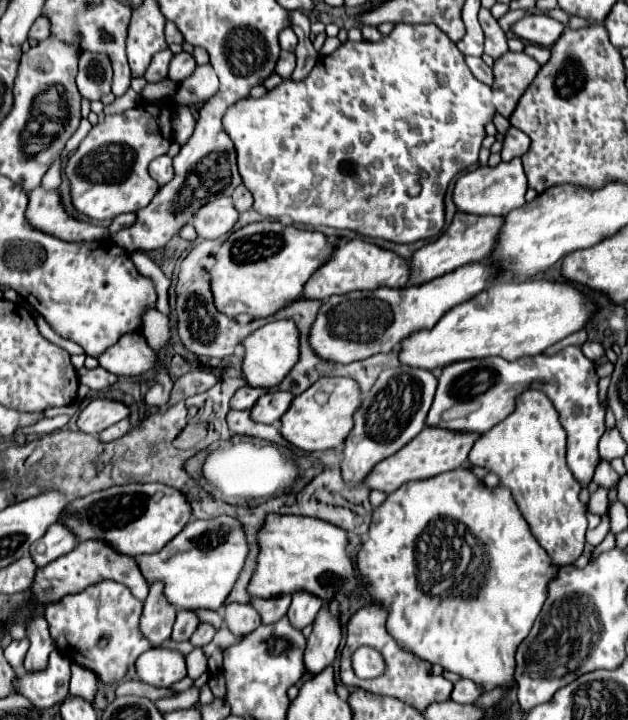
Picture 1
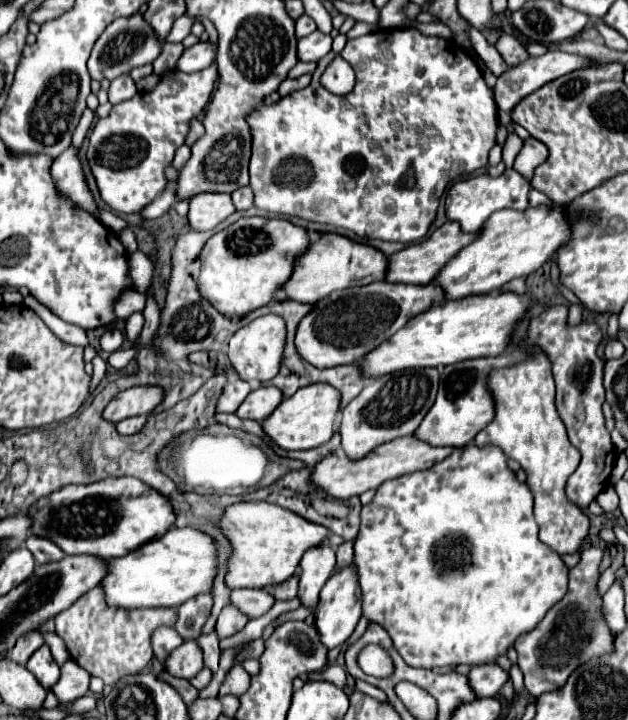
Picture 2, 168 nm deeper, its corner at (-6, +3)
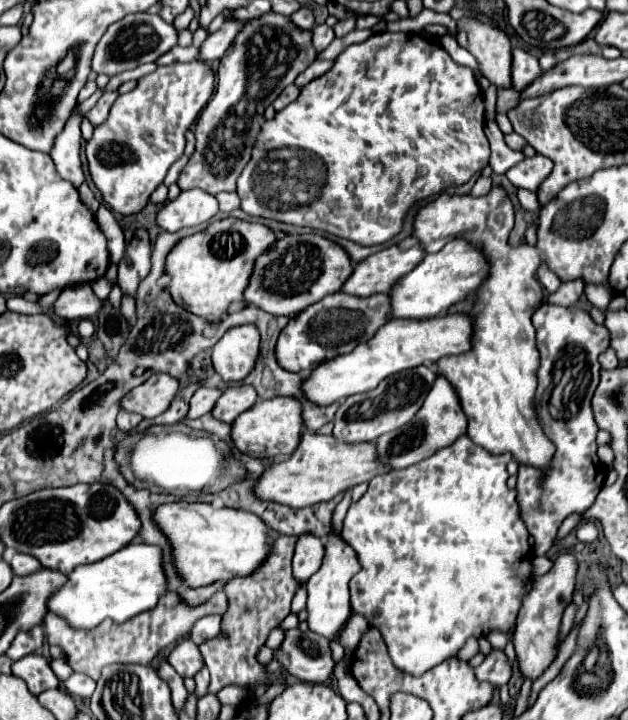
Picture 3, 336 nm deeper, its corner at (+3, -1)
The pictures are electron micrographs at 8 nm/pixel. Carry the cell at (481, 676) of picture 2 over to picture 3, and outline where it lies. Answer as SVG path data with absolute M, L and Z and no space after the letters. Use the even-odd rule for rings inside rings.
M492 650L492 654L474 670L480 682L488 682L496 688L504 686L512 676L512 666L508 664L502 650Z

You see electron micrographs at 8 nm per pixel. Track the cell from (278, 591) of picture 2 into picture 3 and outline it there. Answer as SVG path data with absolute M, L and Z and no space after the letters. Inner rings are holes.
M298 536L276 538L272 558L268 558L268 562L264 562L264 566L260 566L256 574L248 578L234 578L234 582L228 582L224 586L230 606L228 606L228 614L222 616L222 630L216 638L200 646L204 664L208 666L212 676L208 688L210 694L216 694L220 688L228 684L248 688L268 678L264 666L256 662L256 652L268 638L270 630L274 630L290 614L290 602L296 590L300 588L300 584L292 576L292 556L294 556L296 542Z

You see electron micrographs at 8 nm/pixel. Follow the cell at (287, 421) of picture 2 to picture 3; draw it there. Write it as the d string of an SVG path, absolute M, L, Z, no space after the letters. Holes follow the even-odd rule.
M276 396L272 400L258 400L250 410L240 414L232 424L234 446L250 456L274 460L280 456L290 456L298 444L304 430L302 420L302 404L294 396Z

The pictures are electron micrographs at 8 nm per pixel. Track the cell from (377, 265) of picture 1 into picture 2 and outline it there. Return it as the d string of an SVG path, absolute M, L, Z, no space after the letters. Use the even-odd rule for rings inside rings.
M325 232L321 238L311 242L309 250L301 256L297 256L297 262L293 266L293 274L285 286L281 286L285 298L301 302L301 304L315 304L321 298L329 296L335 290L345 290L351 286L365 286L369 282L379 282L385 276L385 262L387 256L379 250L375 250L369 244L355 242L347 236Z

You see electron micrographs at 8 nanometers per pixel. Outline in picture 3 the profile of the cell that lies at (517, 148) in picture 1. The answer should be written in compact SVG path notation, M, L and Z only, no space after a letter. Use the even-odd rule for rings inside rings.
M534 154L532 158L524 158L522 162L518 162L516 166L512 166L506 172L506 178L516 186L516 188L526 188L526 190L538 190L538 186L542 184L542 180L552 172L552 162L542 156L542 154Z

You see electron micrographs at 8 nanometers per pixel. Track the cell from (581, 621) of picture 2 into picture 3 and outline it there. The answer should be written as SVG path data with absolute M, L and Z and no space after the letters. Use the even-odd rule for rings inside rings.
M562 554L554 560L554 566L548 574L538 576L532 590L524 598L524 606L520 608L516 628L512 634L512 644L518 658L518 670L526 680L538 680L546 668L558 656L558 636L560 636L560 622L566 606L572 602L572 592L576 586L576 572L578 560L572 554Z

